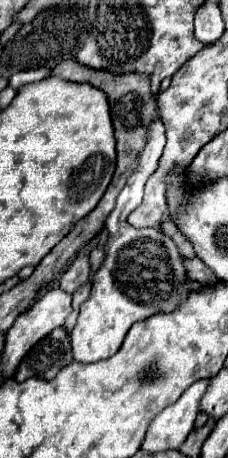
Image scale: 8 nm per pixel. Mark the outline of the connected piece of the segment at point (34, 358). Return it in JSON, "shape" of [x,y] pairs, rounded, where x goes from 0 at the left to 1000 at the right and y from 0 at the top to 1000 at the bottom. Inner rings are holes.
{"shape":[[[281,712],[228,721],[211,734],[193,734],[88,790],[88,803],[70,808],[70,830],[105,834],[123,825],[237,825],[281,799],[316,795],[316,747],[307,729]]]}

